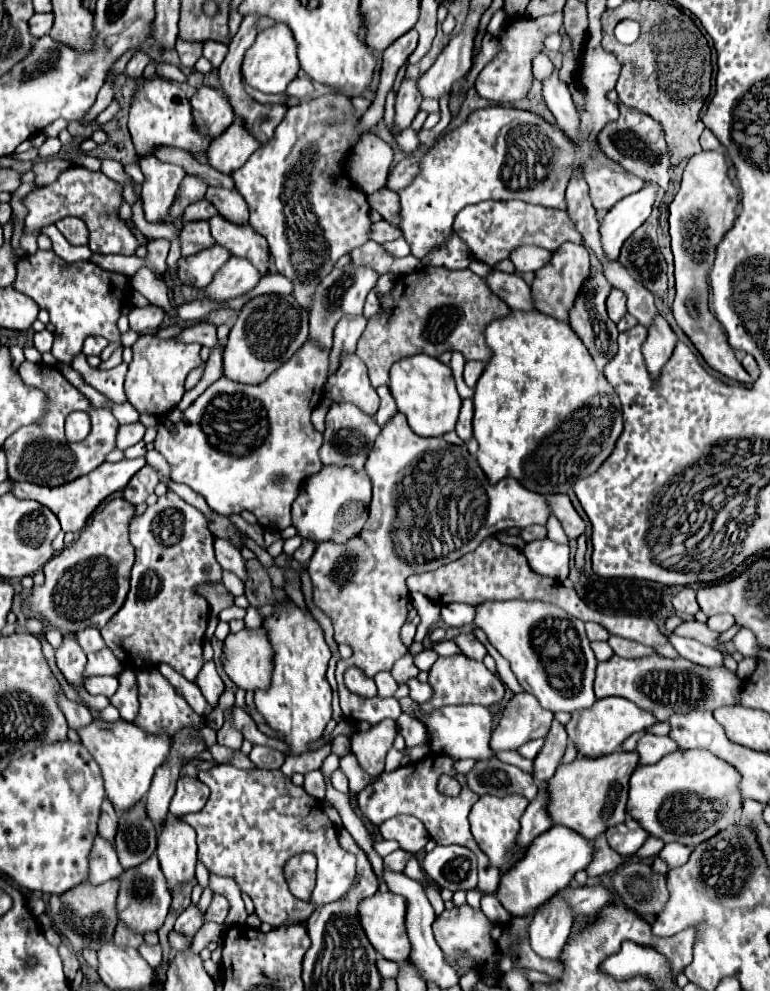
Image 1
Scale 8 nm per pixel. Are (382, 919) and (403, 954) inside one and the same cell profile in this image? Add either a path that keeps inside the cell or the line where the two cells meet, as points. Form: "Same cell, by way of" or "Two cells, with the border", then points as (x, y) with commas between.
Same cell, by way of (391, 938)

